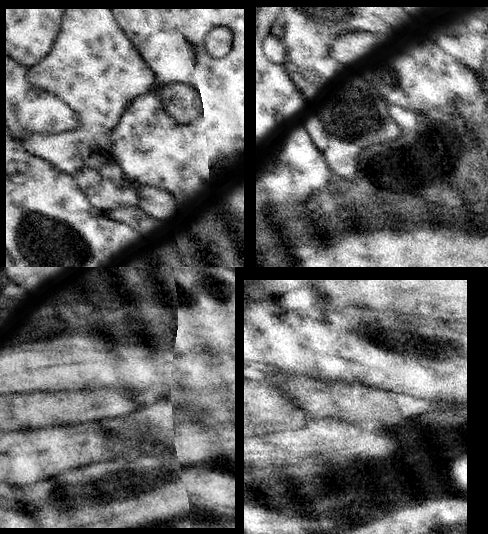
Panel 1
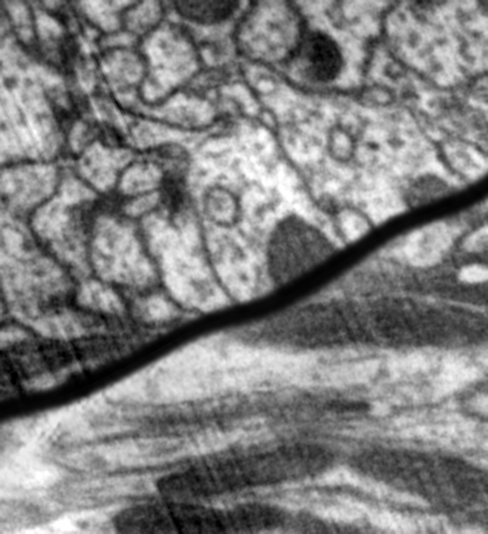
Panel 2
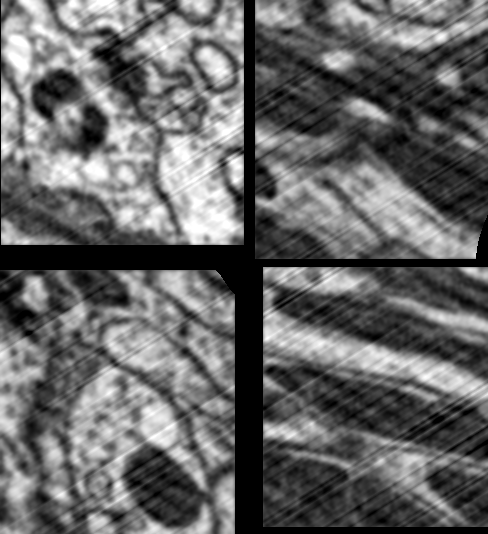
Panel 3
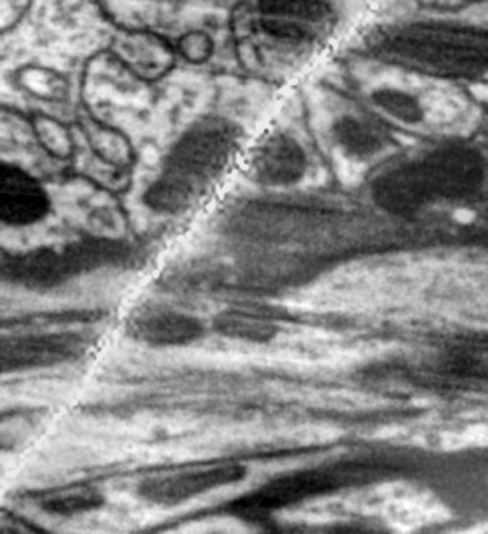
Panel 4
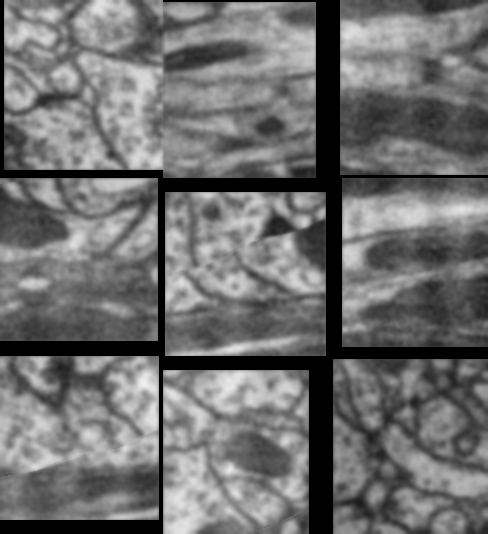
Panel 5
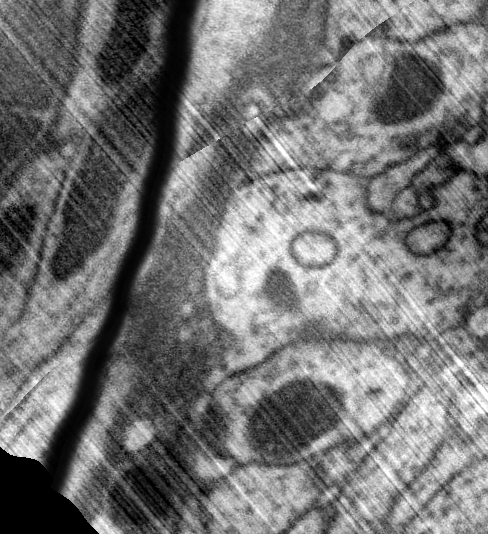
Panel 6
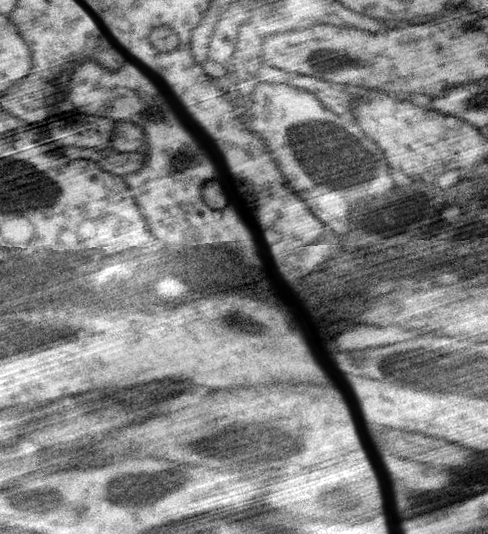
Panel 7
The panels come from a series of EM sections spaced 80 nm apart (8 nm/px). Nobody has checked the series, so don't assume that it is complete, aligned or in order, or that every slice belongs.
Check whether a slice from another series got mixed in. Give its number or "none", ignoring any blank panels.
none

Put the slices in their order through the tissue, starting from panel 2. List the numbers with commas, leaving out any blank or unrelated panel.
2, 5, 3, 6, 7, 1, 4

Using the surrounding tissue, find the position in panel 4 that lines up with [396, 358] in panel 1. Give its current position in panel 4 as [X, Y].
[440, 374]

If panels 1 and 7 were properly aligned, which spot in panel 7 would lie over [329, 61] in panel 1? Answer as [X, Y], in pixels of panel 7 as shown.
[272, 68]

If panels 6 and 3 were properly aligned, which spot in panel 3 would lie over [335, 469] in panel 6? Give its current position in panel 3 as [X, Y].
[201, 436]

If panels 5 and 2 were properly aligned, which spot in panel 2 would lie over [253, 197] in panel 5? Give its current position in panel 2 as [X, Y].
[269, 196]

